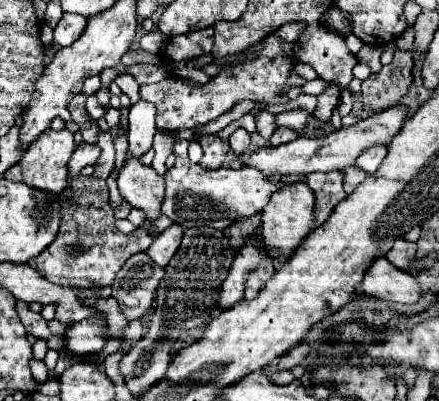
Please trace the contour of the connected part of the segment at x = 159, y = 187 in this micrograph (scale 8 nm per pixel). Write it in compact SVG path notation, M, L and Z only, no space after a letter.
M127 155L123 167L117 175L119 193L131 207L139 207L147 213L147 219L155 219L163 201L163 175L159 175L153 167L147 167L139 161L139 157Z

